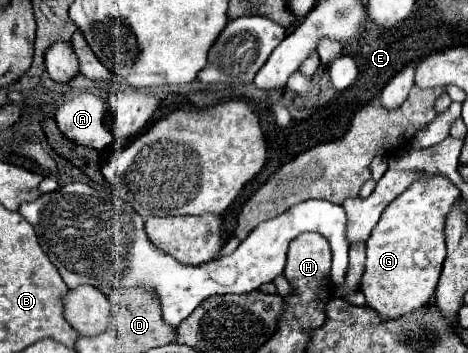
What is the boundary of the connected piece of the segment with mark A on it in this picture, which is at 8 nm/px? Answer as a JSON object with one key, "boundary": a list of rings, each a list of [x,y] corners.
{"boundary":[[[79,94],[57,108],[55,122],[65,138],[75,144],[103,150],[113,142],[103,124],[107,102],[95,94]]]}

